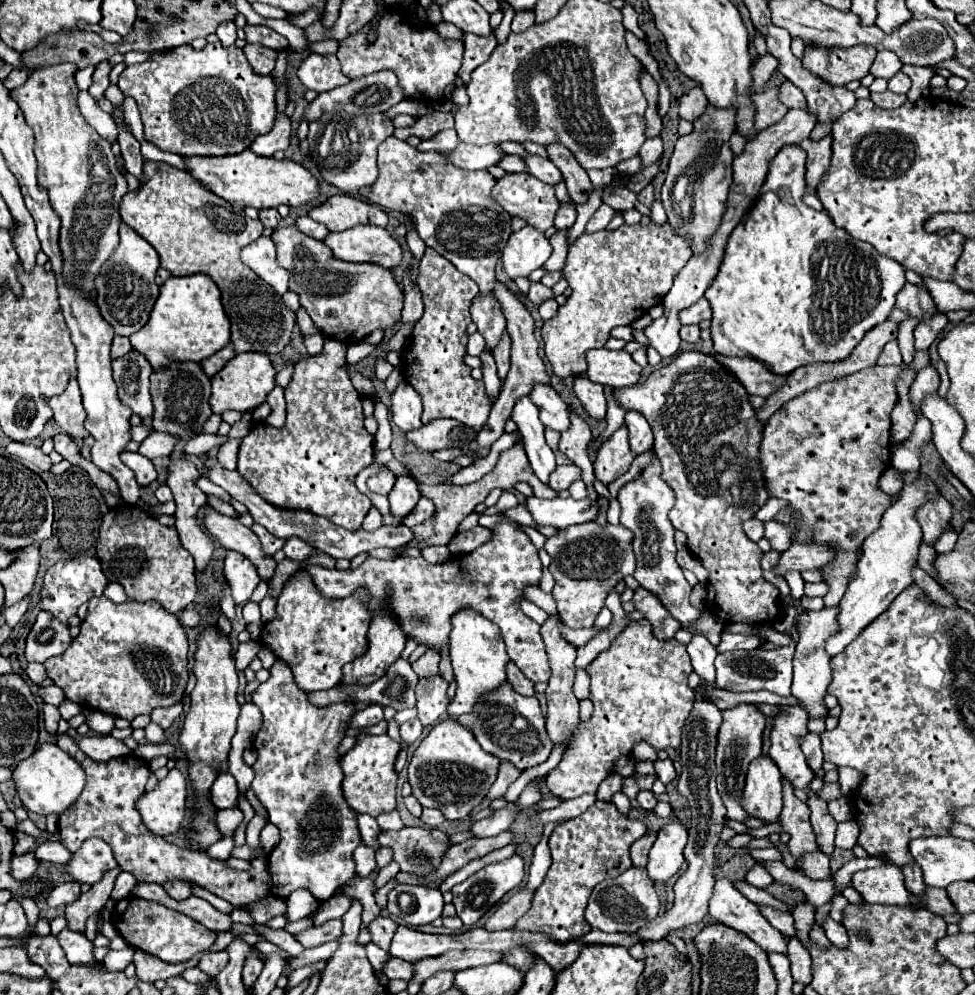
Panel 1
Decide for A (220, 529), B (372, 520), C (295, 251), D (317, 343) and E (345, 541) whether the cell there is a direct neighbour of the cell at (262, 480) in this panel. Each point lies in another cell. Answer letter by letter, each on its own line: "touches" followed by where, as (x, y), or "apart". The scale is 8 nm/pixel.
A: apart
B: touches (365, 517)
C: touches (336, 339)
D: touches (320, 350)
E: touches (293, 508)

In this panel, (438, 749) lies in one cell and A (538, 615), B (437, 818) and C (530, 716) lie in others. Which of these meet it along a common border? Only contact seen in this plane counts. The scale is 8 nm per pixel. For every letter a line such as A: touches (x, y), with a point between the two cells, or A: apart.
A: apart
B: touches (436, 809)
C: touches (476, 740)

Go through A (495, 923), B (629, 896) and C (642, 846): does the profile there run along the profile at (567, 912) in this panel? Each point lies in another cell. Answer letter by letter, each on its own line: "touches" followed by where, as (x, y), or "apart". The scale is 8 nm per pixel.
A: touches (525, 913)
B: touches (594, 888)
C: touches (630, 848)

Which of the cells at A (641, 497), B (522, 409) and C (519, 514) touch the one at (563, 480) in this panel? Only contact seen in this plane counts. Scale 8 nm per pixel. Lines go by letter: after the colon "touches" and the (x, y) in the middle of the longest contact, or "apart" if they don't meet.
A: apart
B: touches (550, 474)
C: apart

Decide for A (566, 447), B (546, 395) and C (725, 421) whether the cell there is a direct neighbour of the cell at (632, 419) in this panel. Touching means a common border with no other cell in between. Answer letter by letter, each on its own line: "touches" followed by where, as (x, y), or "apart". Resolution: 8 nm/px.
A: apart
B: apart
C: touches (647, 422)

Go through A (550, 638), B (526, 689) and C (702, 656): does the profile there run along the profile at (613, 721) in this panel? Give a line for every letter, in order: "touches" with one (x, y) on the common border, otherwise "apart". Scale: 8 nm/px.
A: touches (574, 737)
B: apart
C: touches (689, 657)

